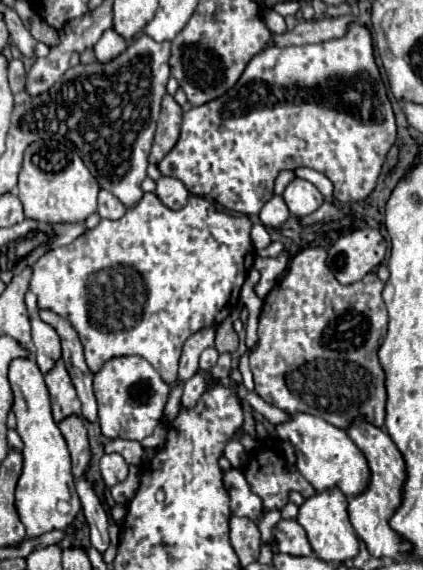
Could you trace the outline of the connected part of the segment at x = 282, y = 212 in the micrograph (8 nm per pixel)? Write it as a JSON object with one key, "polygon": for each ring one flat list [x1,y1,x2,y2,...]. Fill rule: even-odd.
{"polygon":[[273,196,263,208,261,208,261,214,259,214,261,222,265,226,271,226,271,228,279,228,287,218,289,218,289,208,285,204,285,200,281,196]]}

